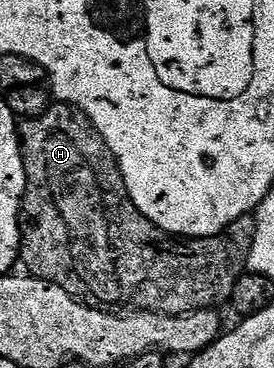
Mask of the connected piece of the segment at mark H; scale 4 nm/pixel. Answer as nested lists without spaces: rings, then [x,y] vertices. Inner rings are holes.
[[[56,102],[48,107],[47,112],[39,115],[36,119],[25,119],[18,124],[19,142],[23,148],[23,164],[27,174],[27,188],[23,190],[23,206],[19,209],[19,228],[21,229],[21,245],[19,246],[19,257],[24,267],[32,276],[39,277],[44,274],[43,266],[47,259],[67,259],[69,266],[75,270],[75,275],[100,299],[98,302],[115,303],[119,295],[127,303],[132,303],[132,308],[140,311],[156,311],[162,315],[187,315],[190,311],[206,311],[218,308],[218,303],[226,304],[233,293],[233,285],[247,271],[247,258],[253,249],[253,237],[255,236],[255,216],[254,214],[243,215],[237,221],[233,221],[219,235],[210,235],[204,239],[189,239],[186,237],[176,237],[162,231],[153,221],[144,217],[137,205],[129,197],[129,189],[123,180],[123,174],[119,168],[119,162],[113,157],[109,145],[101,137],[101,133],[89,121],[89,117],[78,107],[72,107],[69,103]]]

